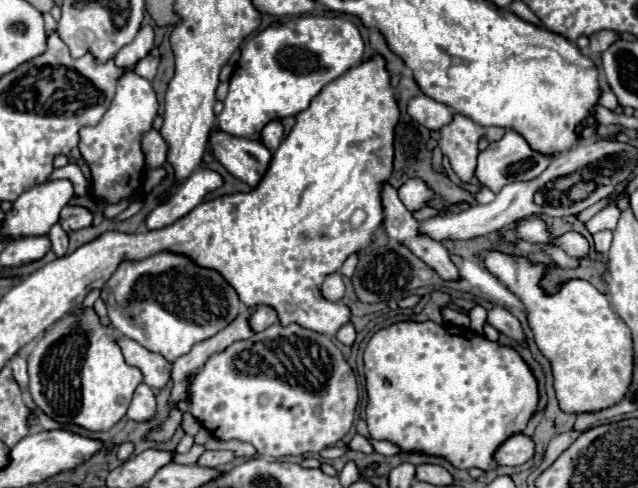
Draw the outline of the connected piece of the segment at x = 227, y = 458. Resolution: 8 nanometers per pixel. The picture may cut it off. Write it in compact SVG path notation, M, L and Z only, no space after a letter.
M206 450L200 458L198 458L198 466L204 466L204 468L218 468L218 466L222 466L222 464L228 464L228 462L232 462L234 460L234 454L232 452L224 452L224 450L220 450L220 452L210 452L210 450Z

